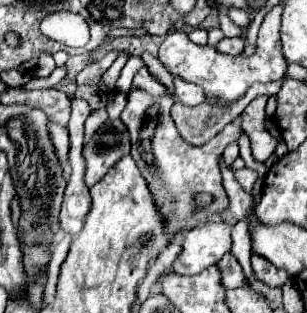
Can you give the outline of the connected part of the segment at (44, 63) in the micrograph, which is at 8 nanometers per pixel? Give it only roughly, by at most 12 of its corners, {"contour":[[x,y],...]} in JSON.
{"contour":[[41,54],[35,76],[47,78],[55,70],[49,54]]}

